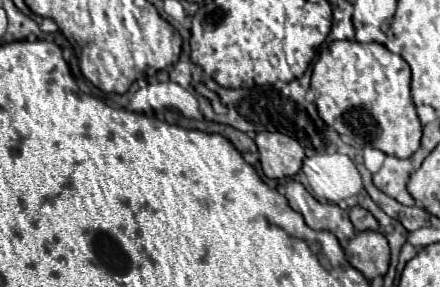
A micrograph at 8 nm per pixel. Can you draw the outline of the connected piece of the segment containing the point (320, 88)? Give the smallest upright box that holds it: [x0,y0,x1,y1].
[310,40,422,158]

